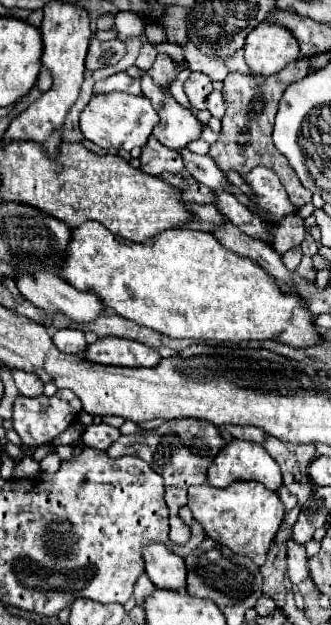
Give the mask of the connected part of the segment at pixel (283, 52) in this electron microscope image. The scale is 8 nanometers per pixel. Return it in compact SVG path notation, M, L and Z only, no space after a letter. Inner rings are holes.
M259 23L245 39L245 63L255 77L269 77L299 59L295 37L281 25Z

